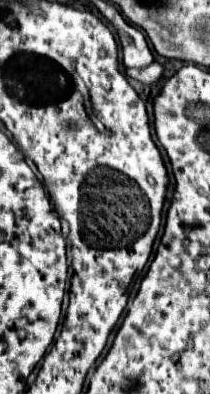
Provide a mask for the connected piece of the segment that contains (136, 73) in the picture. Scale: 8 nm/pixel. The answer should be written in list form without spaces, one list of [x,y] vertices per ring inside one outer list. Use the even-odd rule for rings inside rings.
[[[151,63],[143,69],[125,69],[125,75],[131,79],[137,79],[141,83],[155,83],[163,73],[163,67],[159,63]]]

